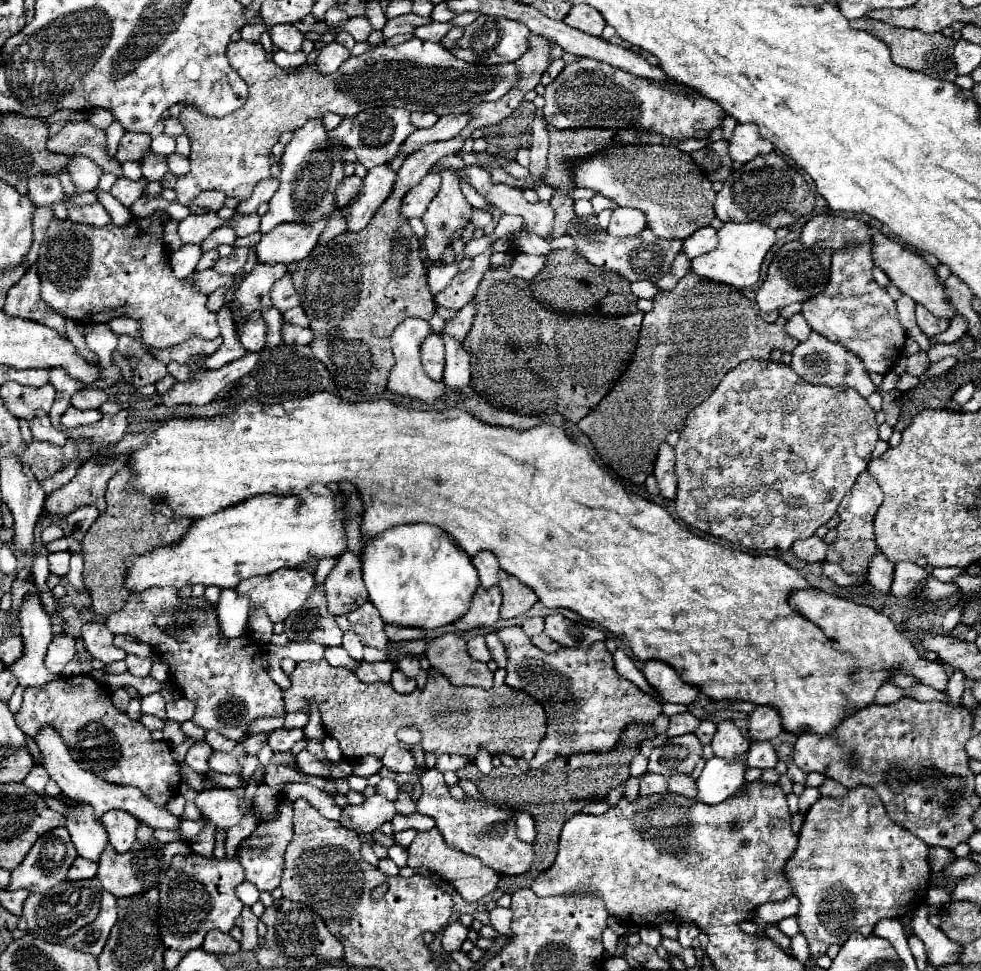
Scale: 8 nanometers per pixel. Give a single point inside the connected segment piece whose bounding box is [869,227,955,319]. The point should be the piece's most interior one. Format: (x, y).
(910, 272)

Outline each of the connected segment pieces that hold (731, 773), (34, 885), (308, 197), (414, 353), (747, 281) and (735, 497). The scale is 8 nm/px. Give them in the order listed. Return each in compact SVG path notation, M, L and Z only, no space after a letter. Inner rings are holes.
M719 757L709 759L697 779L697 803L717 805L729 799L741 787L745 769L745 757L735 761L725 761Z
M57 827L57 829L49 831L49 833L45 833L41 839L37 839L37 843L31 847L31 851L21 861L21 865L11 871L9 891L27 889L31 893L43 893L43 891L55 887L57 883L67 879L69 867L73 865L75 859L77 859L77 851L75 851L75 847L71 843L71 837L67 833L67 829L65 827Z
M321 117L309 119L293 133L293 139L285 145L283 153L283 171L279 175L281 187L269 201L269 211L261 217L263 235L281 223L313 223L315 219L323 219L337 209L337 183L345 179L343 149L343 143L335 143L327 137Z
M405 319L397 331L395 331L395 341L397 343L391 343L391 351L395 355L395 367L391 369L389 373L389 379L387 379L387 389L397 393L397 395L405 395L405 397L411 397L411 399L417 399L417 401L423 401L423 403L437 403L443 395L445 395L445 383L441 381L433 381L429 379L429 375L425 375L423 371L423 365L421 365L421 357L419 357L419 351L421 351L421 343L431 335L431 325L423 319Z
M757 221L725 223L717 231L717 237L719 237L717 247L711 253L705 253L705 255L693 259L691 271L705 281L731 285L731 287L737 287L739 291L755 285L759 281L761 261L763 261L765 253L771 249L771 245L775 243L775 231L763 223L757 223Z
M751 359L747 363L741 363L737 369L729 371L725 375L725 379L719 383L719 387L713 391L713 395L707 401L703 401L699 407L695 407L685 421L679 443L675 447L677 479L679 479L677 499L675 499L677 515L687 525L691 525L699 531L705 531L713 537L719 537L719 539L725 539L731 543L739 543L753 551L767 551L767 549L787 551L797 539L811 537L817 531L817 527L825 525L837 513L837 507L839 507L843 495L853 487L853 481L857 479L857 475L867 469L867 465L871 461L871 451L875 449L877 439L879 439L879 435L877 435L875 411L869 407L869 403L861 395L857 395L857 391L853 391L849 387L831 389L831 387L809 385L789 365L775 363L775 361Z

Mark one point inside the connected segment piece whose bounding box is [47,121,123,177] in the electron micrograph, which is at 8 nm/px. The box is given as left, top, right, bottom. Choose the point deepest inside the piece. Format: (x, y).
(75, 138)

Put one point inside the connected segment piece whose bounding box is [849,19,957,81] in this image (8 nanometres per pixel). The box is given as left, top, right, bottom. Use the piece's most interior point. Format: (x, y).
(932, 53)

